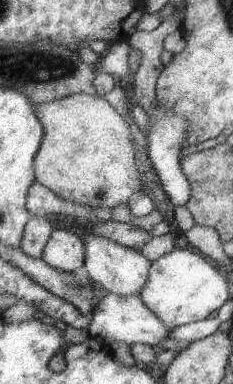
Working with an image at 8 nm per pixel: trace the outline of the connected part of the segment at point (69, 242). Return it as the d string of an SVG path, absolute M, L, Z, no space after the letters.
M58 225L42 257L63 272L83 273L87 263L87 241Z

